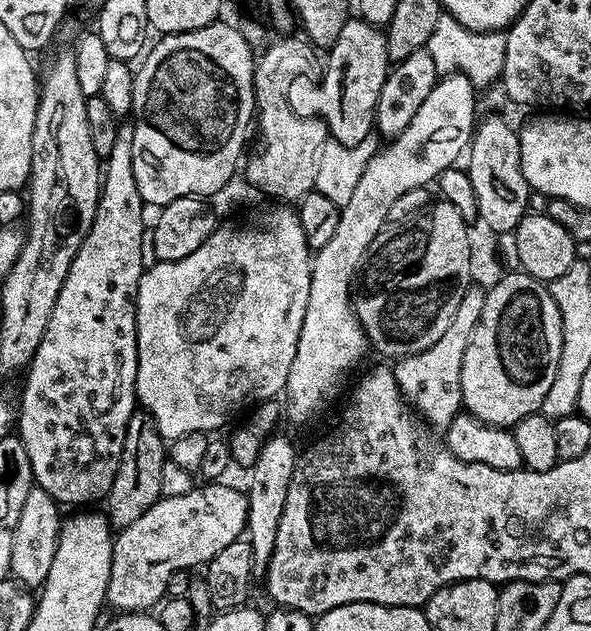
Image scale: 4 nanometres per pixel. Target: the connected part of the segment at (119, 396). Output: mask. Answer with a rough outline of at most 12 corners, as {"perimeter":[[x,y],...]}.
{"perimeter":[[119,122],[16,437],[74,509],[136,408],[148,219]]}

